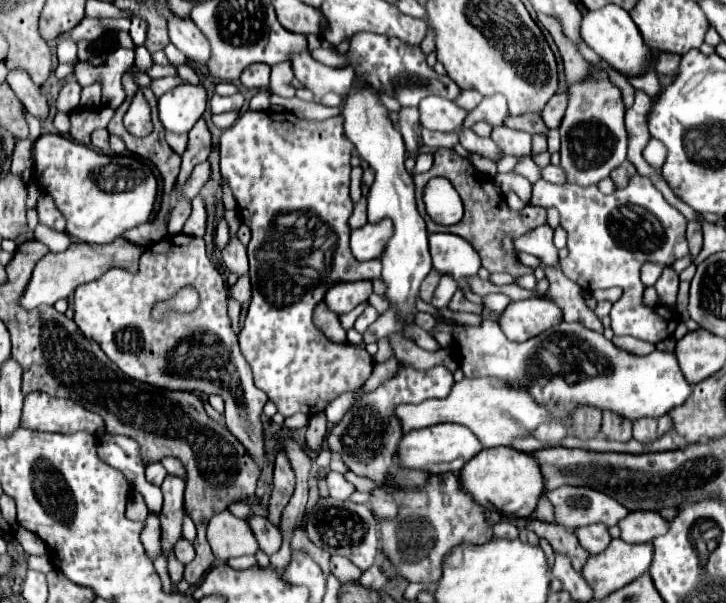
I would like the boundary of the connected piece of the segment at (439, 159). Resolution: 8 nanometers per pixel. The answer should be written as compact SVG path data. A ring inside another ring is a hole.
M438 148L438 150L434 152L434 166L432 166L428 172L424 172L424 174L414 174L414 184L416 184L418 210L420 210L422 218L426 220L426 226L428 226L428 232L430 232L430 234L434 234L434 232L450 232L450 234L462 236L462 238L468 240L468 242L474 246L474 250L480 254L482 266L484 266L490 274L494 274L494 272L508 272L508 274L512 274L512 276L522 276L522 274L526 274L526 272L532 272L532 268L522 266L522 264L516 260L514 254L510 256L510 254L506 254L506 252L502 250L502 236L504 236L506 232L510 232L512 238L518 238L518 236L522 236L524 232L534 230L534 228L538 228L540 224L546 224L546 210L544 210L544 208L526 206L526 208L522 210L522 214L514 214L514 212L508 208L504 196L500 196L500 194L496 192L492 178L484 178L482 172L478 172L466 158L458 156L452 148ZM436 176L448 178L448 180L452 182L452 186L456 188L456 192L460 194L462 202L464 202L464 218L462 218L462 222L458 222L458 224L454 224L454 226L440 226L440 224L432 222L432 218L428 216L428 212L426 212L426 208L424 208L424 200L422 200L422 198L424 198L424 188L426 188L426 184L428 184L428 180L432 180L432 178L436 178Z

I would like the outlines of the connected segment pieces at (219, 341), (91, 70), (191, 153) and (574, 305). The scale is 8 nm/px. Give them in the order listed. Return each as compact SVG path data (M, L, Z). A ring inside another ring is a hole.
M178 234L172 238L166 238L148 246L140 258L138 272L112 268L102 278L88 282L84 286L78 286L74 292L74 322L78 324L82 334L96 340L100 348L106 352L106 356L130 378L158 386L158 388L168 388L168 390L188 390L188 392L202 392L206 396L210 394L222 396L226 402L226 428L238 438L238 442L246 448L246 452L258 464L262 464L266 458L266 446L264 446L264 424L260 416L268 396L260 388L254 386L252 370L238 348L237 335L230 328L230 318L226 314L228 288L224 286L222 274L206 256L206 244L202 238L192 238L184 234ZM184 284L196 286L200 294L198 310L192 314L180 316L178 320L162 320L162 322L150 320L150 310L154 302L170 298L172 292L176 292Z
M112 48L108 52L104 66L88 66L88 62L80 62L74 70L74 76L78 80L80 74L80 86L92 86L100 82L102 86L102 104L110 108L118 108L124 102L124 88L122 88L122 76L128 68L134 66L134 50L126 48Z
M204 118L198 120L198 124L188 132L188 148L182 154L182 170L178 180L186 180L186 176L192 172L192 168L204 160L208 160L212 150L212 142L210 142L210 132L208 126L204 122Z
M544 268L546 278L550 280L550 298L562 308L566 322L580 322L586 328L592 328L594 332L602 332L602 322L598 316L584 304L582 288L568 280L560 270Z

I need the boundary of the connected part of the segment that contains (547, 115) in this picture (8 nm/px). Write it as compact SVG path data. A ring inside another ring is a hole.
M556 92L548 100L548 104L544 106L544 112L542 112L542 120L546 122L548 128L558 128L560 126L564 110L566 110L566 104L568 104L568 96L564 92Z

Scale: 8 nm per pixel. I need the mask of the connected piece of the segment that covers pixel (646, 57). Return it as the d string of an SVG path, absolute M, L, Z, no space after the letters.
M608 4L600 10L586 10L582 16L582 40L612 68L626 76L638 76L650 64L650 50L644 44L640 30L636 28L636 24L624 8Z

